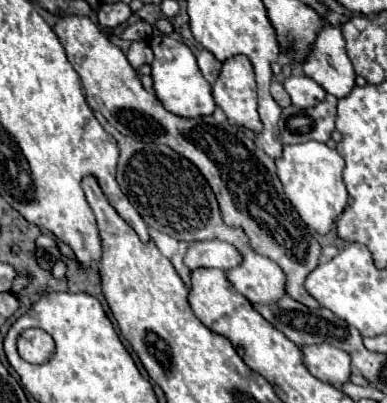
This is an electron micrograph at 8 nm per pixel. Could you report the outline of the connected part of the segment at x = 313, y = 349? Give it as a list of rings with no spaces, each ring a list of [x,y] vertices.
[[[329,343],[303,347],[307,369],[323,383],[341,387],[351,377],[351,357],[345,351],[331,347]]]

